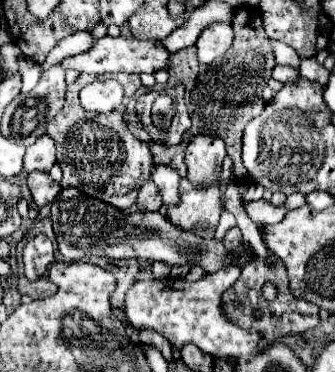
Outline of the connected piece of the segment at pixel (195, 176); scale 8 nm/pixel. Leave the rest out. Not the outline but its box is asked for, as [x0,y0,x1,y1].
[184,133,226,185]

